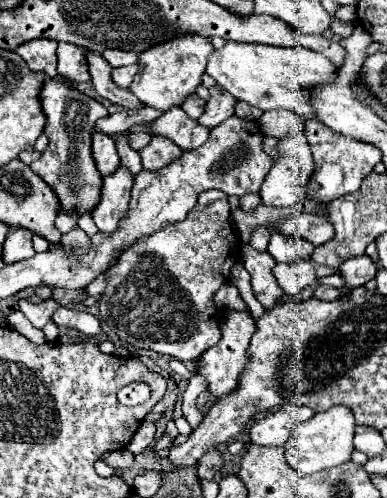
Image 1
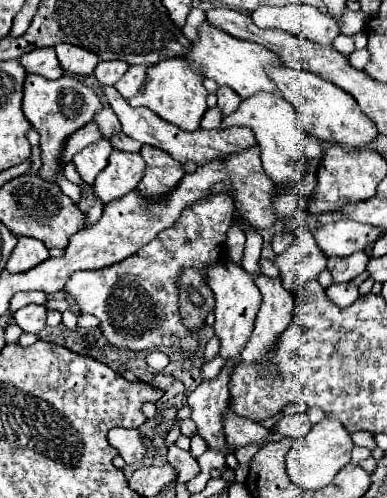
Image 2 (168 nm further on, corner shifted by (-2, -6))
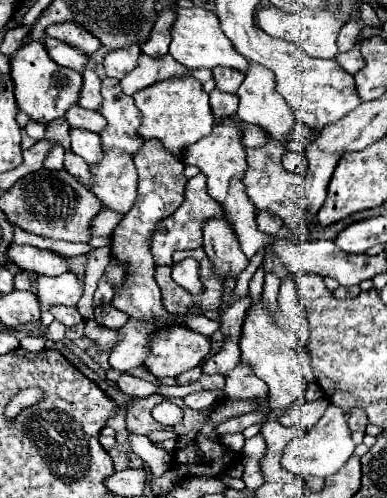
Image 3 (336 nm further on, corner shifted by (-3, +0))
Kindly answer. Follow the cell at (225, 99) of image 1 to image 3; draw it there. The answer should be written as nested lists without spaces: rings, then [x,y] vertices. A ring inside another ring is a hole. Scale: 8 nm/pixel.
[[[219,66],[213,68],[213,80],[215,80],[217,88],[223,92],[235,94],[237,88],[241,86],[243,78],[245,78],[245,72],[235,72],[233,68],[219,68]]]

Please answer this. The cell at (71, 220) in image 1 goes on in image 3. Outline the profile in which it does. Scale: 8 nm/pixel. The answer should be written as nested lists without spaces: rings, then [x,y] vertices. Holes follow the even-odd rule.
[[[53,146],[49,154],[45,156],[45,168],[47,170],[63,170],[63,148]]]

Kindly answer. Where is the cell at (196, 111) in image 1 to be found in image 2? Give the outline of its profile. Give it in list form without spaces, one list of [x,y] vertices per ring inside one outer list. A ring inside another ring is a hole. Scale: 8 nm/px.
[[[208,108],[202,116],[202,122],[200,122],[200,128],[206,128],[206,130],[212,130],[212,128],[218,128],[222,122],[222,114],[218,108]]]

